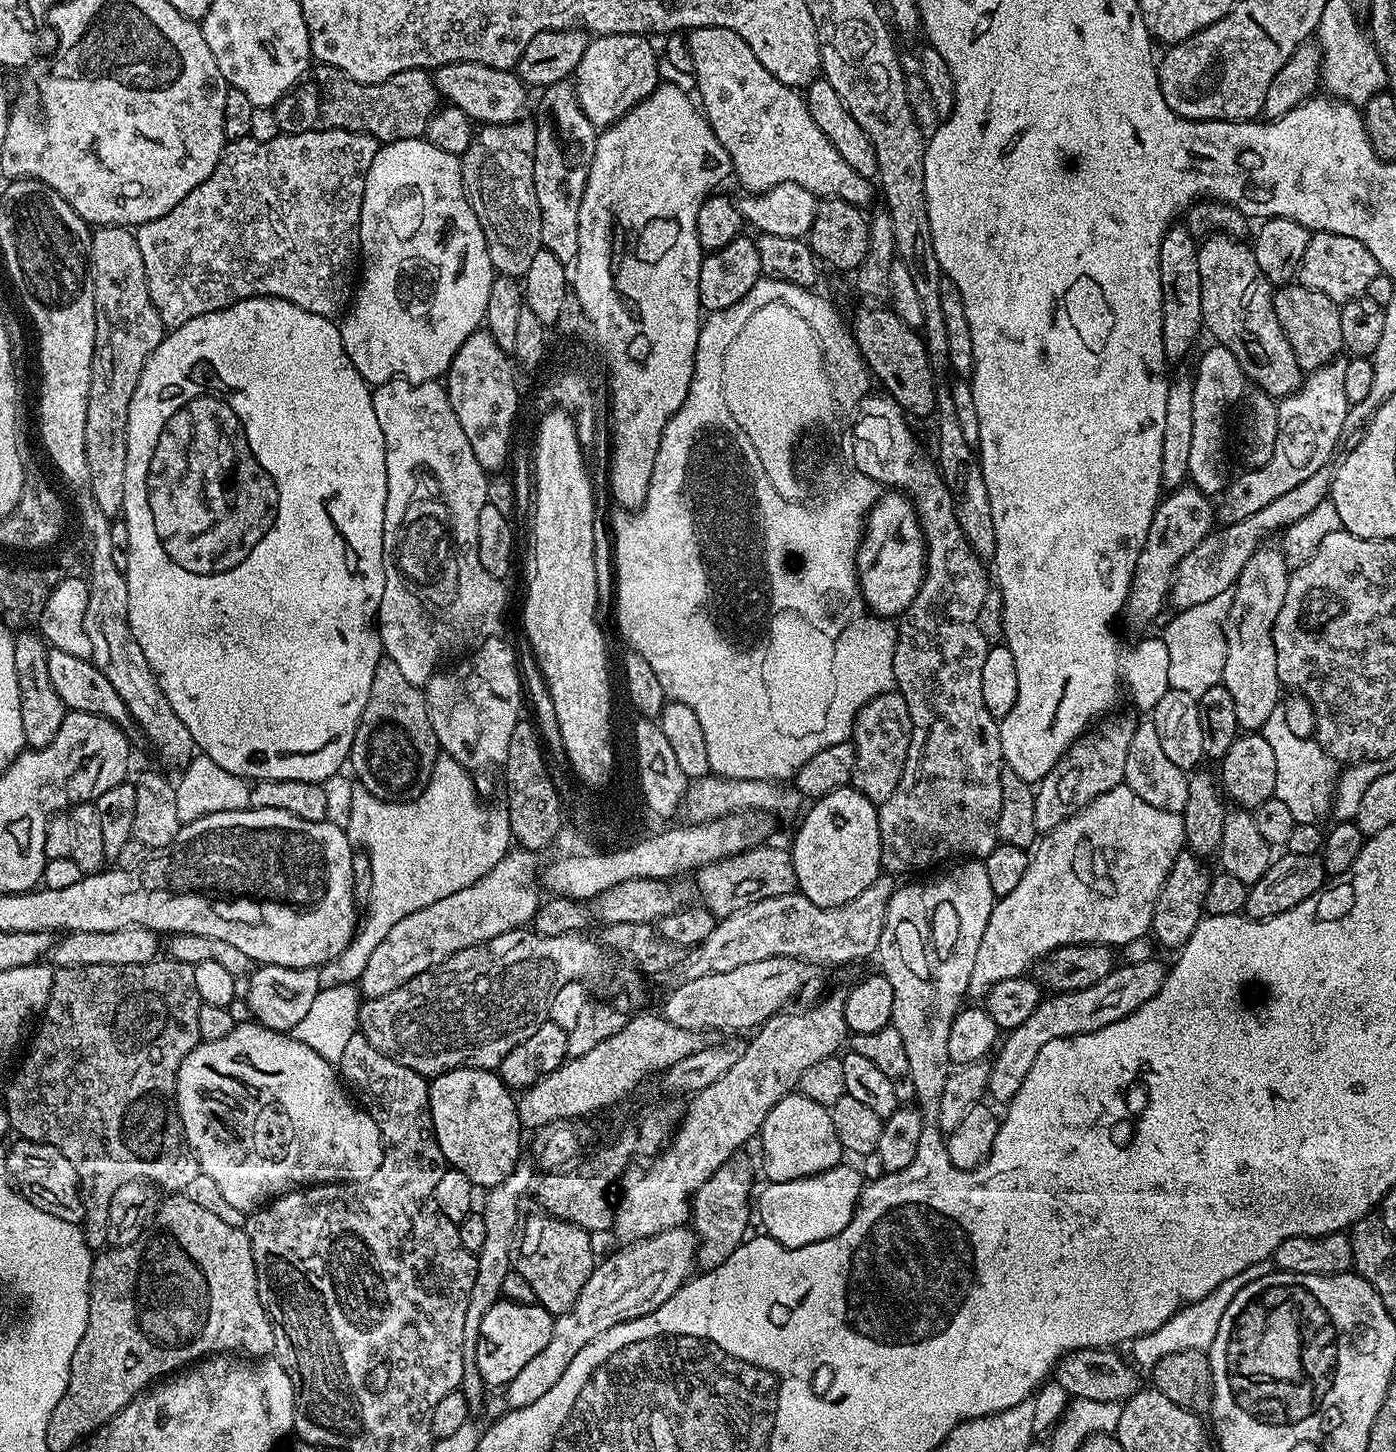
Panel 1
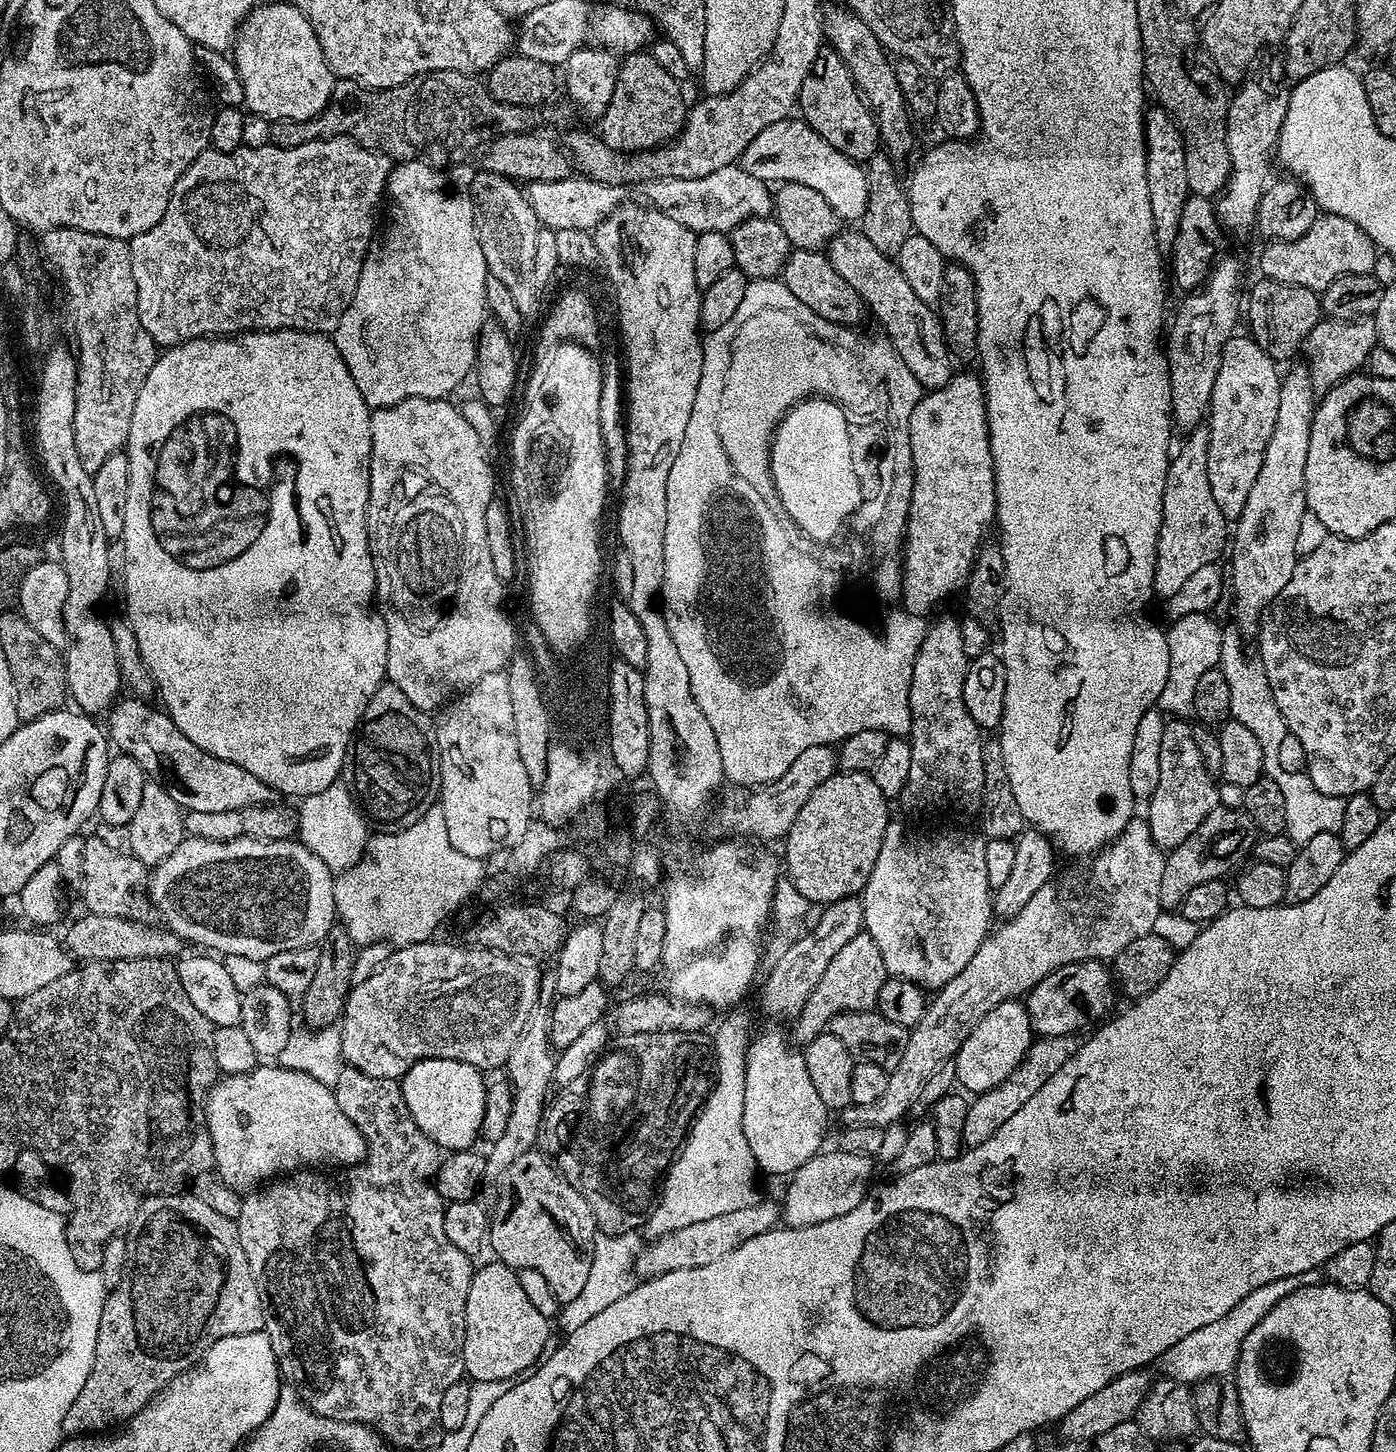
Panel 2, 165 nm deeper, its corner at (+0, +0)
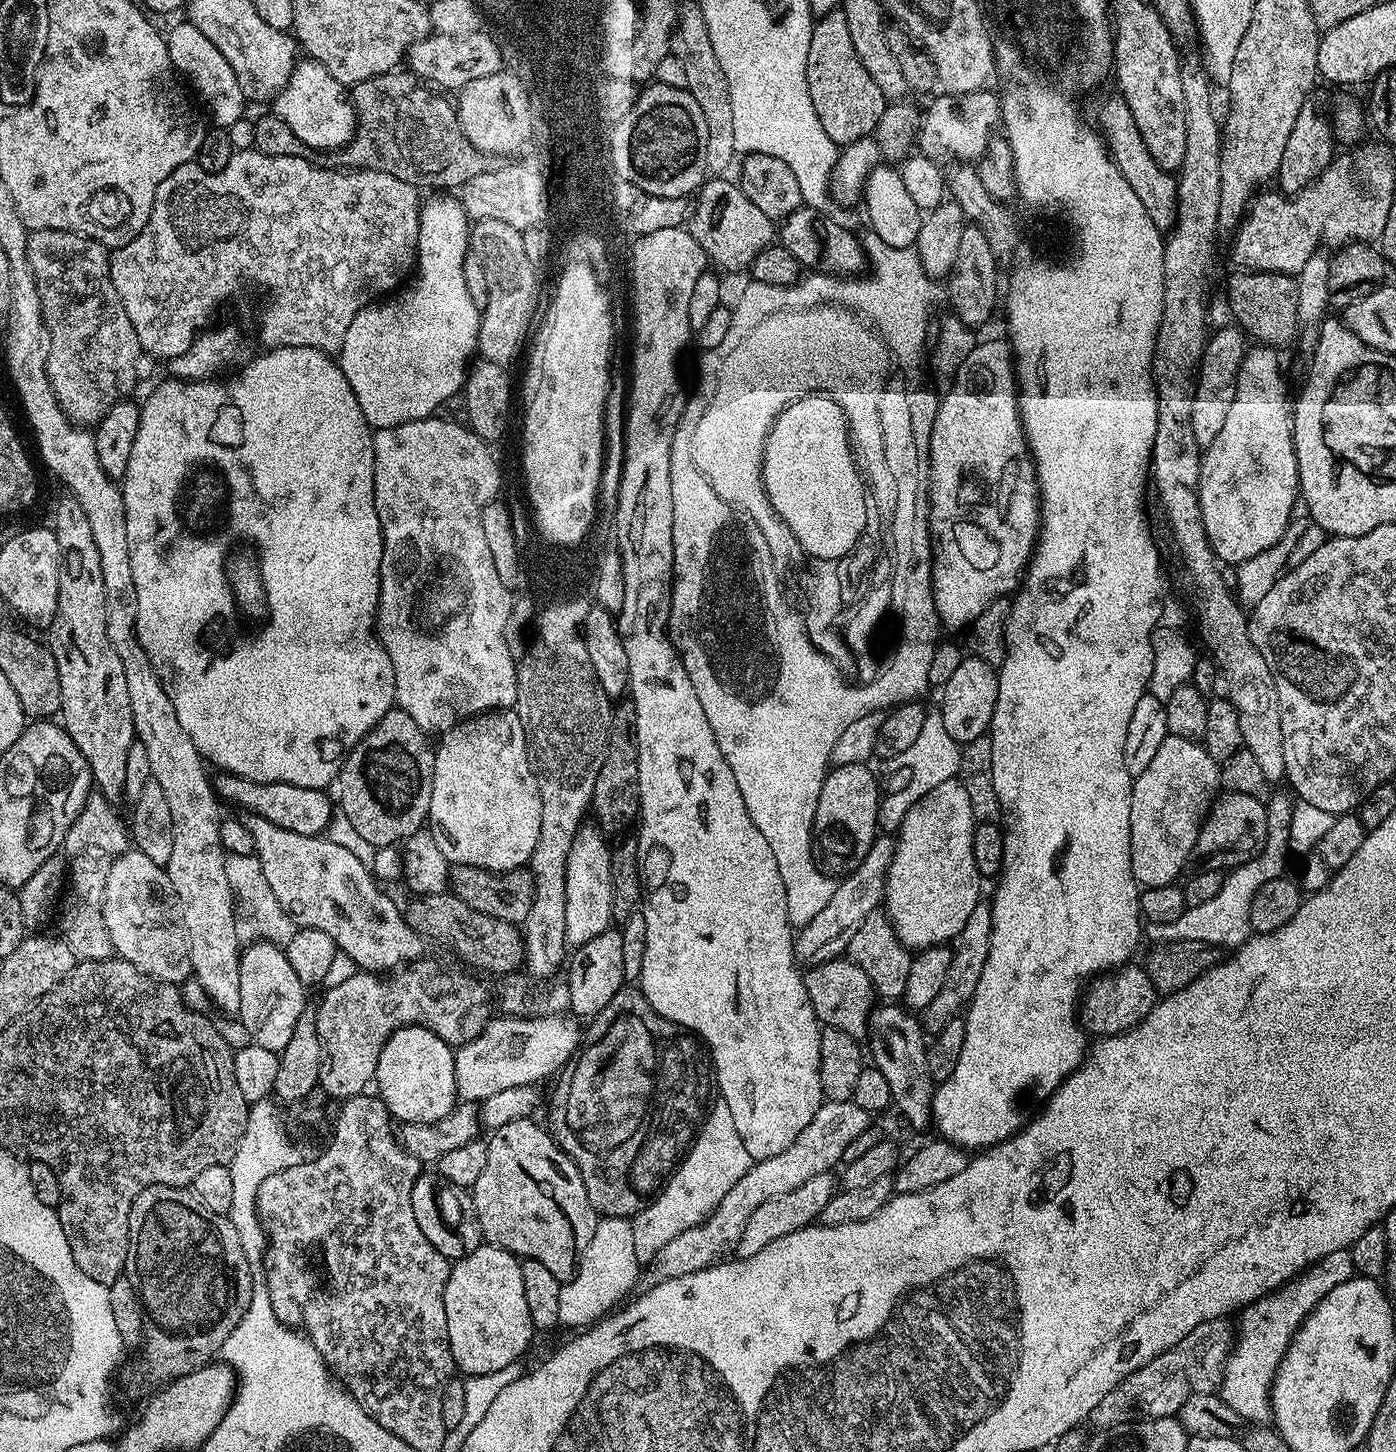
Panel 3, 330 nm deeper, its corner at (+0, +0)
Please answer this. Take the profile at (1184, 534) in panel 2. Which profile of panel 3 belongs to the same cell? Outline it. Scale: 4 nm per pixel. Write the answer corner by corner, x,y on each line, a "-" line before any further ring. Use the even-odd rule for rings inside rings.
1239,327
1220,328
1209,335
1204,353
1200,359
1200,371
1196,374
1196,389
1194,390
1193,425
1194,438
1198,438
1200,449
1209,448
1222,431
1226,422
1226,414
1230,414
1230,406
1234,402
1236,383
1240,367
1246,355
1246,336

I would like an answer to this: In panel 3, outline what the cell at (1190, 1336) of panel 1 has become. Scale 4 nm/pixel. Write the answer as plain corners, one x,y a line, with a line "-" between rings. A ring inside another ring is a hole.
1346,1248
1334,1250
1334,1254
1326,1254
1326,1258
1316,1261
1311,1268
1305,1268
1300,1275
1289,1280
1283,1288
1264,1296
1260,1300
1255,1300
1254,1303
1243,1309
1238,1318
1240,1319
1240,1328
1238,1324
1232,1351
1224,1364
1224,1376
1221,1378
1218,1389
1222,1402
1226,1402
1226,1406
1230,1406
1230,1410
1234,1410
1234,1414
1238,1414
1241,1421
1252,1426
1268,1424
1271,1421
1272,1380
1276,1377
1278,1366
1286,1354
1288,1343
1292,1341
1294,1334
1300,1329
1300,1323
1312,1313
1314,1306
1318,1306
1318,1302
1322,1302
1322,1298
1326,1294
1330,1294
1330,1290
1334,1290
1334,1286
1351,1280
1355,1272
1356,1267
1352,1261
1351,1251

